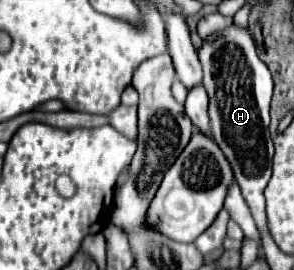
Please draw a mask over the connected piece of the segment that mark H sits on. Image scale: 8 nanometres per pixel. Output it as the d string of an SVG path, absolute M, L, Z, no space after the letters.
M235 25L219 33L213 43L205 41L199 51L199 61L203 65L209 93L211 135L231 161L235 181L241 187L257 229L261 233L269 233L263 191L271 177L273 159L273 141L269 135L269 103L273 95L271 73L259 59L249 31L237 29Z

